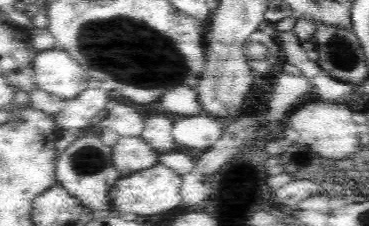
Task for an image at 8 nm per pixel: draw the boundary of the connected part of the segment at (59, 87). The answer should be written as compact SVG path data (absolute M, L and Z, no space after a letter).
M57 48L38 51L31 68L37 88L60 98L76 98L90 82L85 67Z

